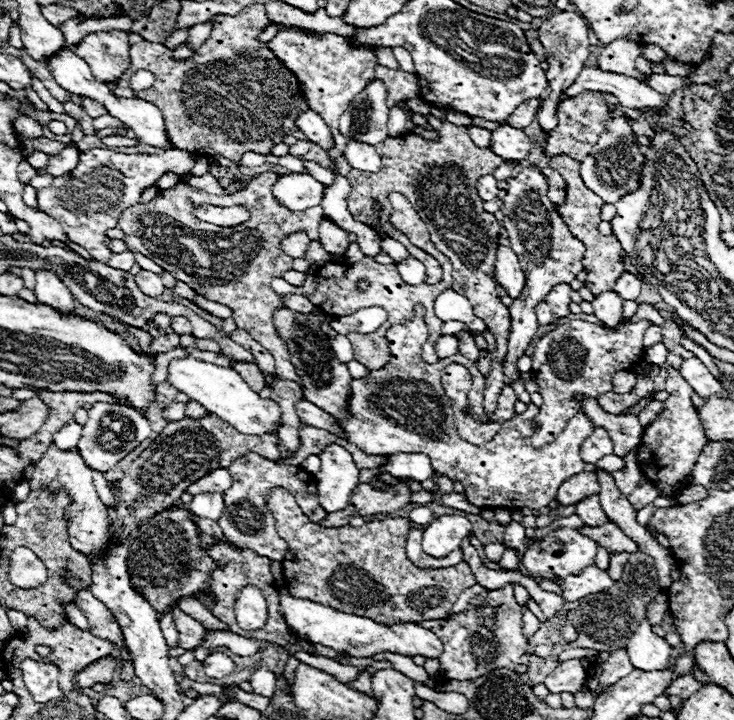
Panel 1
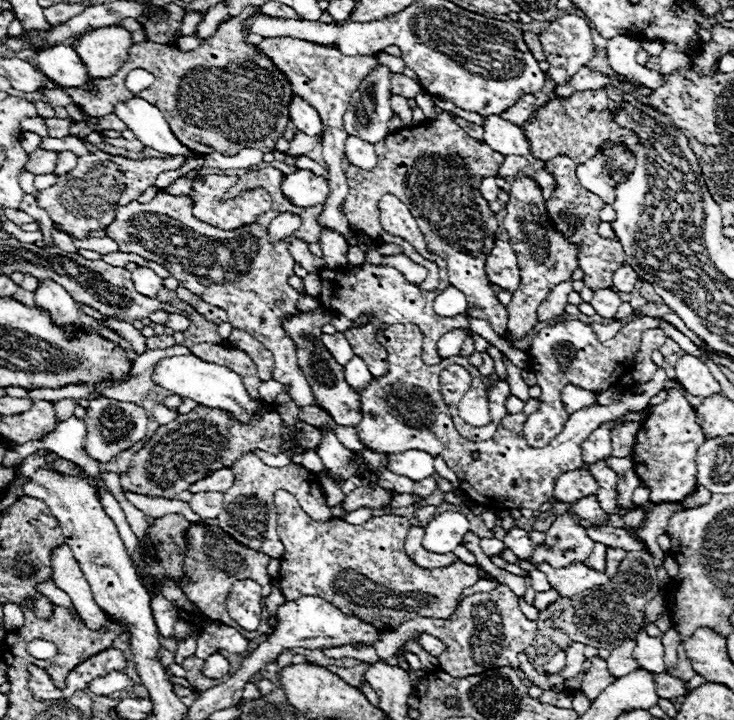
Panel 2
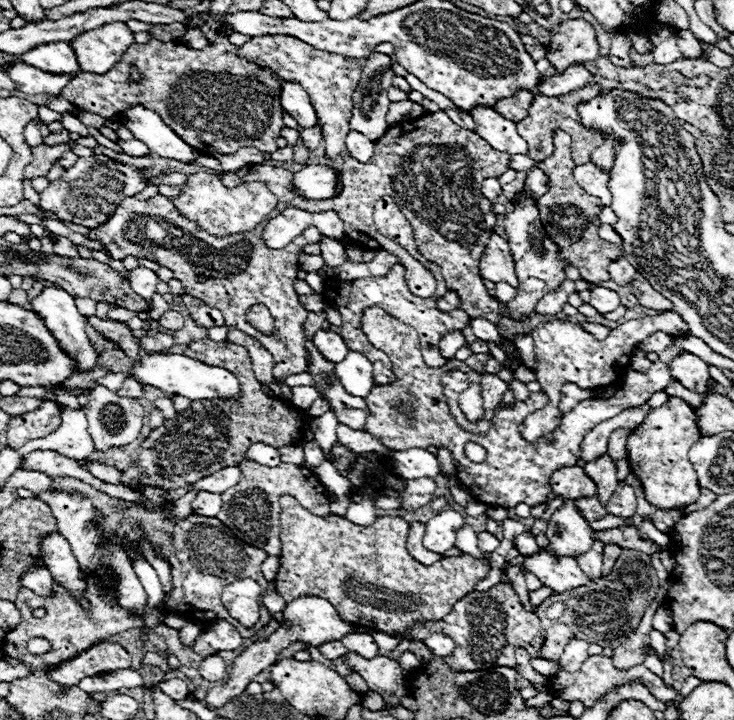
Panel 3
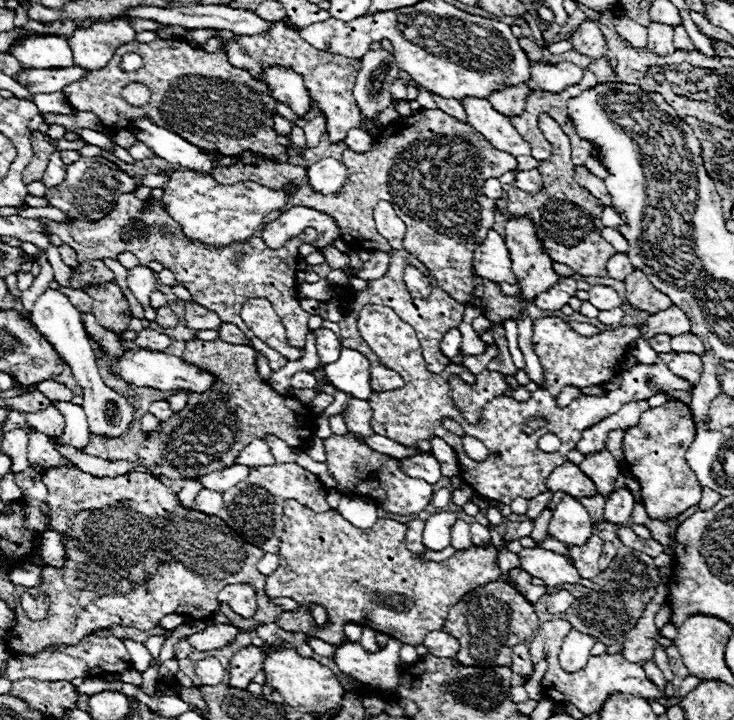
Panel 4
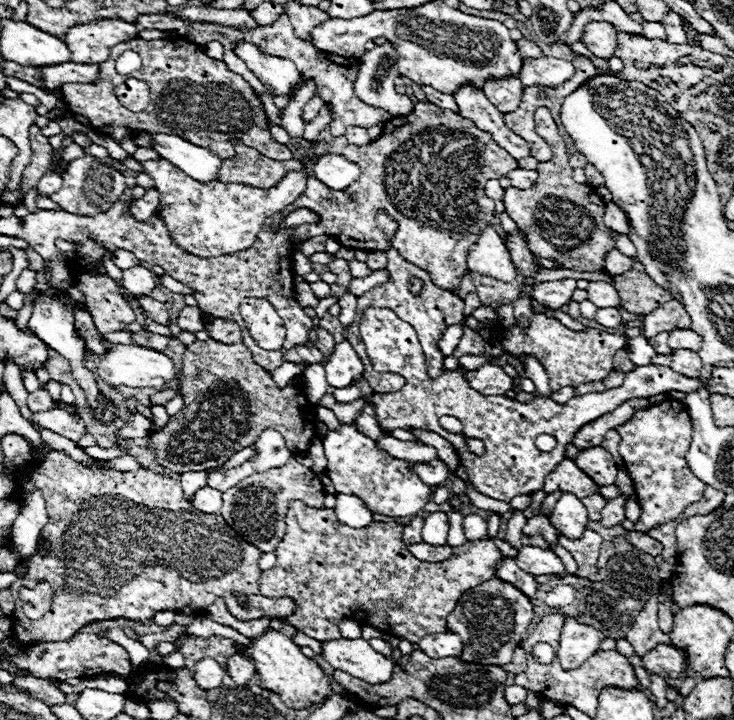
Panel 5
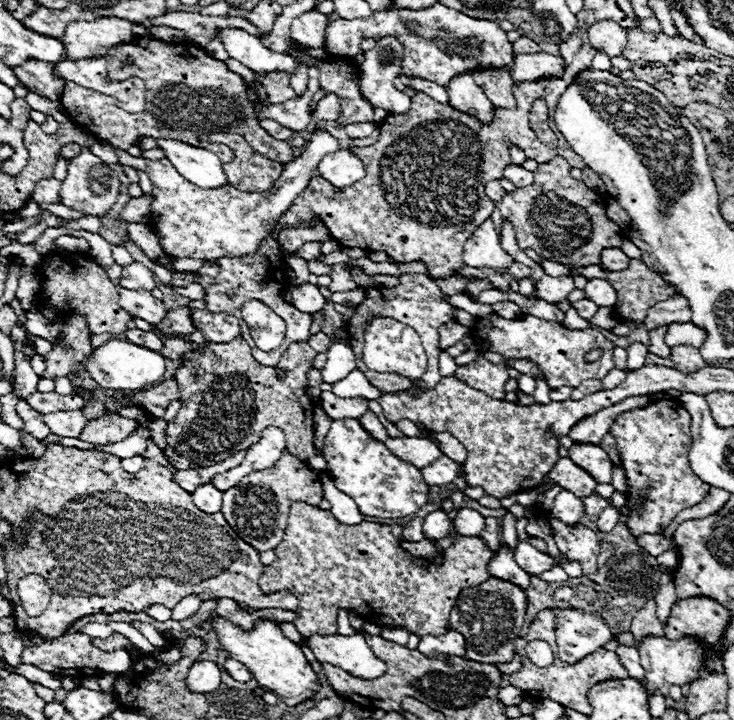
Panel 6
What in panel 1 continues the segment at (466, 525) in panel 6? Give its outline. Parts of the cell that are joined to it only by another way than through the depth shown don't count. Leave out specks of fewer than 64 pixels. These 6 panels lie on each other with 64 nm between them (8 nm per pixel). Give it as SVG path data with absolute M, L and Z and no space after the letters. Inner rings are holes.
M488 544L488 546L482 546L482 552L486 554L486 558L490 562L496 562L496 564L500 564L504 550L506 550L504 544Z

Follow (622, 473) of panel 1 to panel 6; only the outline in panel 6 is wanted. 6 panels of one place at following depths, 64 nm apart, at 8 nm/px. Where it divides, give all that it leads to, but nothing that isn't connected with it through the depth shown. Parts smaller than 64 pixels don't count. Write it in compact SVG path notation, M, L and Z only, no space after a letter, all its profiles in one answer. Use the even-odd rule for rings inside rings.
M608 506L600 516L598 516L598 520L596 520L596 524L598 524L598 528L602 530L602 532L610 532L616 524L618 524L618 520L620 520L620 512L614 508L614 506Z

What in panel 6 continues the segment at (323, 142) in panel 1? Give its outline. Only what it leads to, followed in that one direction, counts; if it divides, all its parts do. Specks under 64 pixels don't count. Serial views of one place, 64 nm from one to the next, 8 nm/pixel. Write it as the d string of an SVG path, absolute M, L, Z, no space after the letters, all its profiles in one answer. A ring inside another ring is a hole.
M222 30L218 38L224 42L228 54L240 60L250 70L266 76L270 72L296 72L296 62L290 56L270 52L260 44L260 40L244 30Z

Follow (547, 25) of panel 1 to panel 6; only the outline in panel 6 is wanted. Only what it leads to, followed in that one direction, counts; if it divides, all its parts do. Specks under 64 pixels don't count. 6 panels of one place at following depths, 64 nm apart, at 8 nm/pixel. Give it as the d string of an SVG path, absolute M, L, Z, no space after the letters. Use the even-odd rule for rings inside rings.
M600 20L588 28L588 40L594 50L606 56L620 56L626 46L626 30L612 20Z

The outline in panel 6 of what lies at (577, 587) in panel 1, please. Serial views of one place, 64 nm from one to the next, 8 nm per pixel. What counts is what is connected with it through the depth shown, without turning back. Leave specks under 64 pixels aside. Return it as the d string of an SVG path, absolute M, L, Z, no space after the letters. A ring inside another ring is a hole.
M522 540L518 542L514 550L514 560L522 570L526 570L528 574L536 574L536 576L558 566L558 562L552 556L536 550L530 542L522 542Z

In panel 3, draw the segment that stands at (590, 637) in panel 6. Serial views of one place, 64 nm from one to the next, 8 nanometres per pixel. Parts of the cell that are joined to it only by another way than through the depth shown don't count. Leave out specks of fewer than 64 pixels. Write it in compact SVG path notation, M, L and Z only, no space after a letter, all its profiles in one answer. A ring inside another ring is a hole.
M572 638L566 644L566 648L564 648L562 656L560 656L560 662L562 662L564 670L566 672L578 672L580 666L582 666L582 662L588 658L588 652L586 650L588 650L588 642L578 640L578 638Z

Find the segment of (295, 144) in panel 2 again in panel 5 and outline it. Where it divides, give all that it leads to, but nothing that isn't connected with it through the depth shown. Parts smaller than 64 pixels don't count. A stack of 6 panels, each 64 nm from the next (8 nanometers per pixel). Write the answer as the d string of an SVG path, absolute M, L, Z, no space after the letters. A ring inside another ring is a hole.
M322 106L322 108L320 108L320 112L318 112L318 116L316 116L312 122L308 122L308 124L306 124L304 138L306 138L308 142L314 142L314 140L318 138L318 134L320 134L328 124L330 124L330 120L332 120L332 112L330 112L330 108Z

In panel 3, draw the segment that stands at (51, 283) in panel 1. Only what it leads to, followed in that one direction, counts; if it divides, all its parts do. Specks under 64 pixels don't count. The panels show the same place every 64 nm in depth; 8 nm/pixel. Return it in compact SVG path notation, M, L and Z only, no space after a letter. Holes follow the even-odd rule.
M46 286L46 288L32 300L32 310L38 312L38 314L44 318L48 330L52 330L52 334L56 336L56 340L60 342L60 346L62 346L66 352L70 352L72 356L78 358L78 364L80 364L80 370L82 370L82 372L90 372L90 370L96 366L96 352L94 352L92 344L90 344L88 334L86 334L86 332L90 332L88 318L78 312L78 308L76 308L76 304L74 304L74 298L72 298L66 290Z

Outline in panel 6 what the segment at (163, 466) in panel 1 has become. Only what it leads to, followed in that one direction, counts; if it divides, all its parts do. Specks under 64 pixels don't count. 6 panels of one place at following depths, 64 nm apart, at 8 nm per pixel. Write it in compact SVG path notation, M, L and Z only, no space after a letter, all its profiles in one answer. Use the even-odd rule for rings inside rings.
M242 336L226 344L206 342L204 348L194 350L176 372L182 408L178 416L168 422L164 458L176 470L212 466L234 452L248 450L260 440L264 428L278 426L286 436L288 452L308 463L314 454L314 414L312 400L306 394L306 372L316 354L318 352L308 344L292 344L278 366L286 368L288 374L286 378L278 378L276 368L262 366L254 360Z

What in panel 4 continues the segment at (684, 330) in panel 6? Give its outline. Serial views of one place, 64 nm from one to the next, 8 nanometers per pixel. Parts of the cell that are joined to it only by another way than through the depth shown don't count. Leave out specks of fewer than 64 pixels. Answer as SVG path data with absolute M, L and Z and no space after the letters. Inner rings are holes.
M690 332L672 338L672 350L674 352L692 352L692 354L704 356L704 344L698 340L698 336L694 336Z

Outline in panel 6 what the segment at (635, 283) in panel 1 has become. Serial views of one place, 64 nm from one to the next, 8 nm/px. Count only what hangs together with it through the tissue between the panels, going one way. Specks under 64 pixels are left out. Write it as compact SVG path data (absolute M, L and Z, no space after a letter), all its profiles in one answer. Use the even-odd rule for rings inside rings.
M606 248L600 258L602 258L602 266L610 272L620 272L630 264L630 258L620 248Z

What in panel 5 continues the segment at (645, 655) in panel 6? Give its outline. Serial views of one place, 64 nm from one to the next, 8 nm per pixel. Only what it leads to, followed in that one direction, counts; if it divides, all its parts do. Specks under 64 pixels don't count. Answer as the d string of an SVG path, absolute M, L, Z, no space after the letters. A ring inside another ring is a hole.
M660 644L660 646L656 646L652 652L648 652L648 654L642 658L642 664L644 664L646 670L656 672L656 674L660 674L660 676L666 676L666 674L668 674L668 676L672 676L672 678L678 678L682 670L686 670L686 672L690 674L690 670L688 670L688 666L686 666L686 662L684 662L684 652L678 650L678 648L674 648L674 646L666 646L666 644Z

